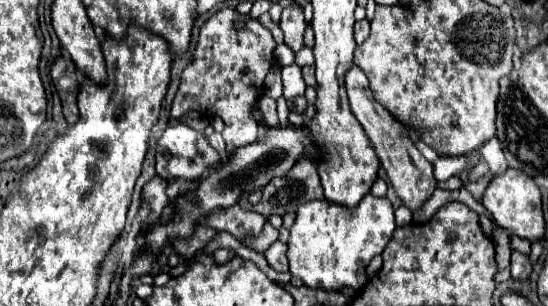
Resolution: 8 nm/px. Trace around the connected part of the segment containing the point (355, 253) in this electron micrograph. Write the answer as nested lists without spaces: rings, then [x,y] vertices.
[[[366,194],[354,212],[338,208],[338,204],[326,204],[326,200],[304,204],[296,210],[296,220],[290,228],[288,260],[292,276],[302,278],[308,288],[340,290],[342,286],[350,286],[358,290],[368,280],[364,272],[368,262],[376,254],[382,254],[394,228],[394,208],[388,198]]]

